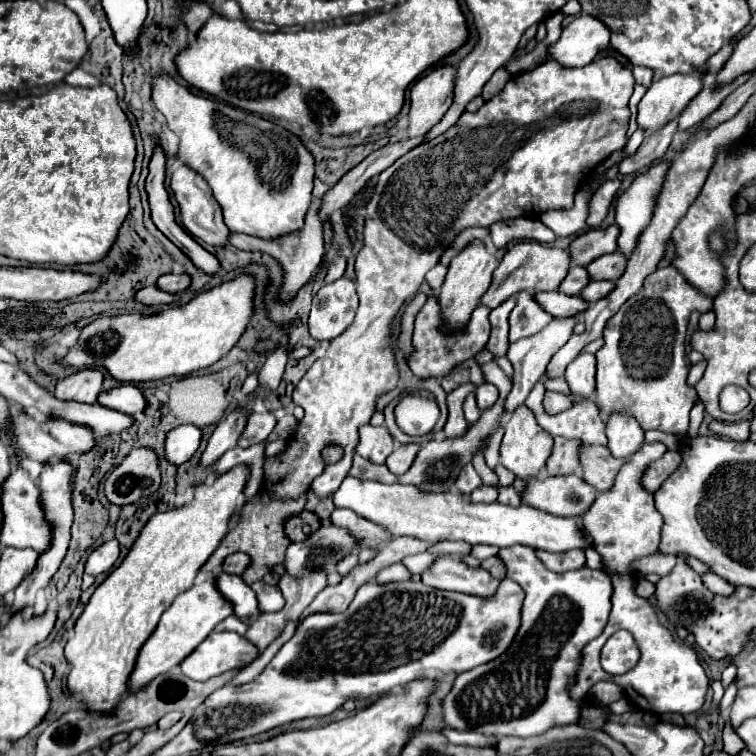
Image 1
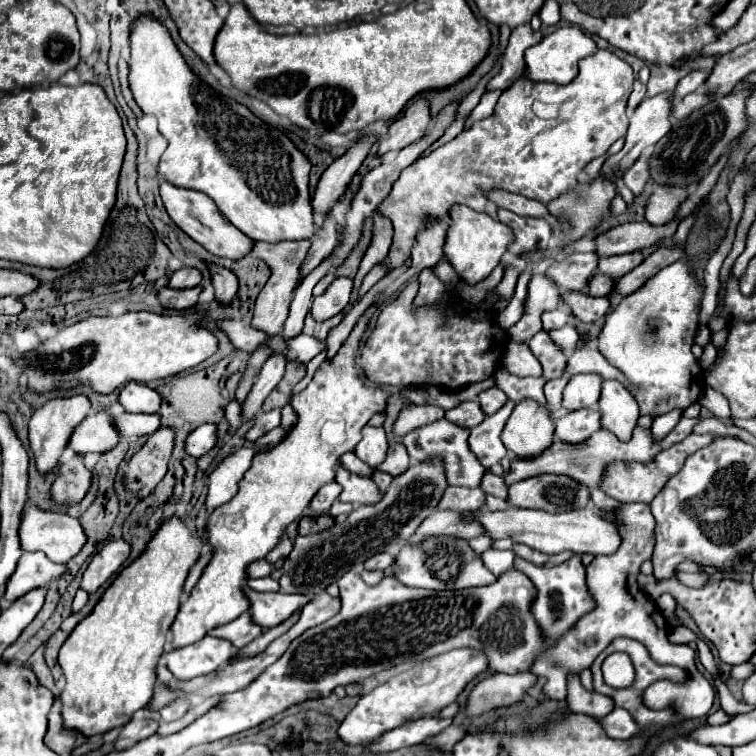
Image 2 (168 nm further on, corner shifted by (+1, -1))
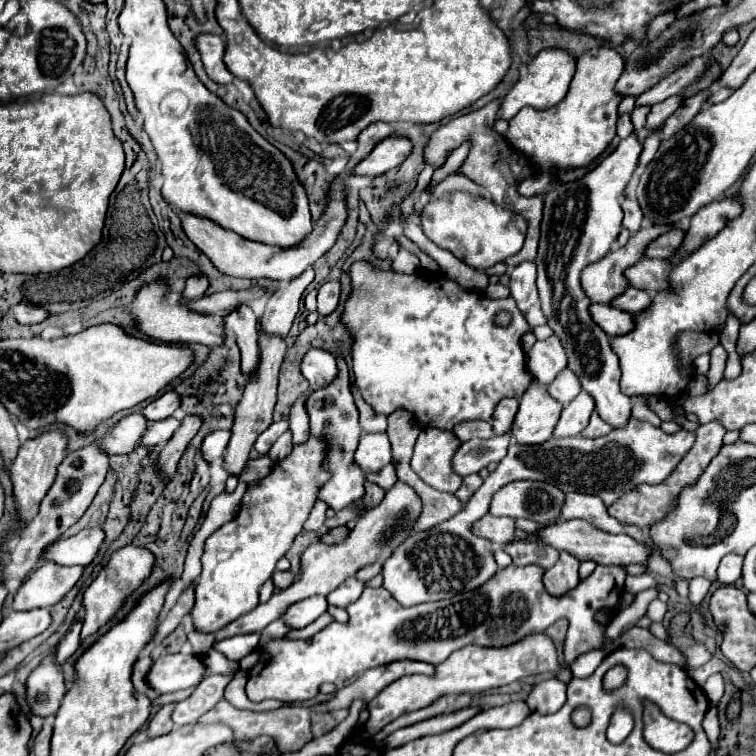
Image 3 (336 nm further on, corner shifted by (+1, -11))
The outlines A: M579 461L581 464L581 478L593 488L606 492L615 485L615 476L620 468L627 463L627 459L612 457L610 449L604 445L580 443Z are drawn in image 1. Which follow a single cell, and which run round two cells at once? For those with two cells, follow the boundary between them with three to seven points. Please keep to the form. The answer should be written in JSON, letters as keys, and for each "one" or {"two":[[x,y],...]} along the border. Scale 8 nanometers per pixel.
{"A":"one"}

